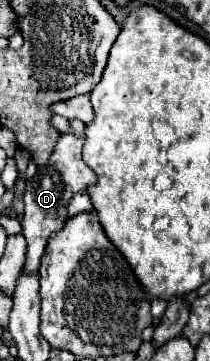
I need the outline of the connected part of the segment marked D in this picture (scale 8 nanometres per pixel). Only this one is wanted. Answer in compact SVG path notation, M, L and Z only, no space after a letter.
M70 120L70 132L62 134L58 144L54 146L54 152L48 160L46 166L38 168L36 176L28 180L26 186L26 196L24 196L24 218L22 218L22 234L26 236L28 242L28 252L26 252L26 264L22 268L22 276L26 274L38 274L40 260L46 252L46 244L52 234L62 230L62 226L68 220L68 202L74 194L88 190L96 182L94 170L86 166L82 160L82 146L84 146L84 128L86 124L80 120Z

